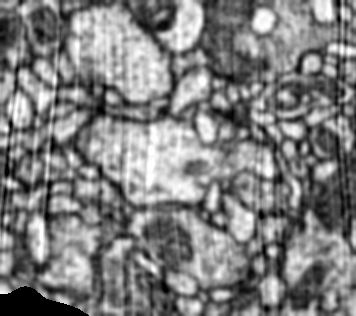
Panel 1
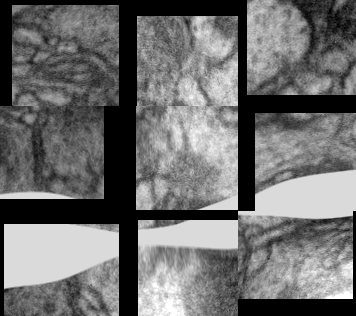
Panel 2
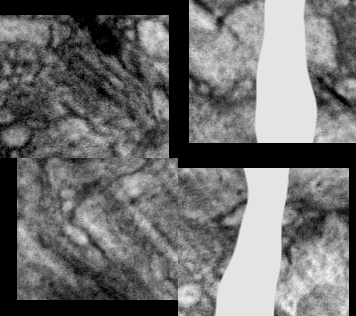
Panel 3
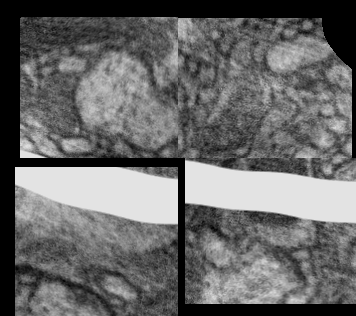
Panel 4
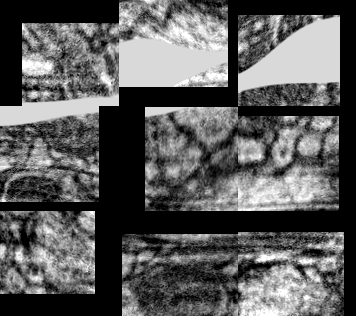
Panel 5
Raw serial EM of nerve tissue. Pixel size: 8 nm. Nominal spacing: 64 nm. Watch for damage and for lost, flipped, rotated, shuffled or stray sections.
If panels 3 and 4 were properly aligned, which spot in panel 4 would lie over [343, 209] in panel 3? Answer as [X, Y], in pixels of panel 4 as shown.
[43, 272]

